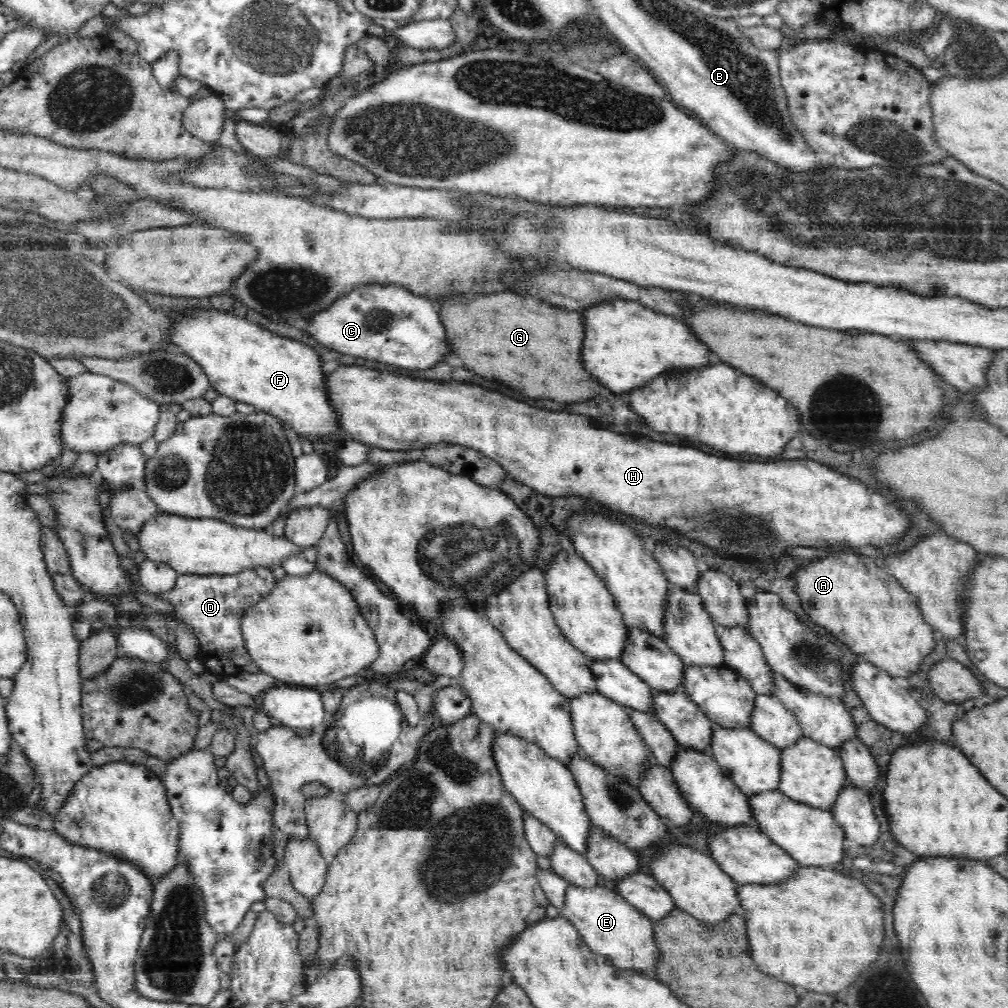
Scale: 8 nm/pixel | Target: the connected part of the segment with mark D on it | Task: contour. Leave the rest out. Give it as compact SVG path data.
M266 567L249 568L231 575L181 574L177 576L173 583L174 588L170 592L156 594L156 597L172 604L174 610L176 610L174 619L192 626L199 646L196 658L203 661L205 670L218 674L219 680L224 680L227 676L236 676L236 674L242 674L242 672L260 671L260 668L253 662L246 650L241 631L241 618L248 607L254 606L258 601L268 596L273 591L276 583L276 577Z

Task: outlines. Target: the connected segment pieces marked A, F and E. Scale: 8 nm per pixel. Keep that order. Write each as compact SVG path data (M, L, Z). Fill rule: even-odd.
M836 552L836 554L830 554L828 558L820 558L818 562L812 562L804 568L800 568L794 576L795 589L797 590L800 602L802 603L803 612L807 614L807 618L816 624L816 628L826 628L828 630L827 635L836 636L836 639L843 642L852 650L852 652L859 655L862 659L871 662L872 664L882 668L883 671L890 673L890 676L902 676L902 678L911 677L916 674L916 671L920 668L922 658L932 652L935 647L935 642L938 639L936 631L924 620L922 613L917 605L917 599L914 595L905 591L905 588L889 573L884 572L882 568L878 568L872 559L864 558L860 554L852 554L848 552Z
M186 310L184 320L176 320L170 330L169 342L180 347L186 355L195 360L206 373L211 386L217 390L219 395L228 396L234 401L252 405L256 410L266 411L282 420L284 428L293 430L298 436L306 436L310 442L319 443L322 438L324 442L337 443L345 437L337 426L337 416L330 405L327 386L325 385L325 374L318 354L296 340L274 336L272 332L244 320L238 316L232 316L228 312L220 310Z
M569 885L564 904L558 911L560 917L569 920L577 928L590 950L607 956L610 964L654 978L659 954L653 923L615 890L602 886L581 888Z

